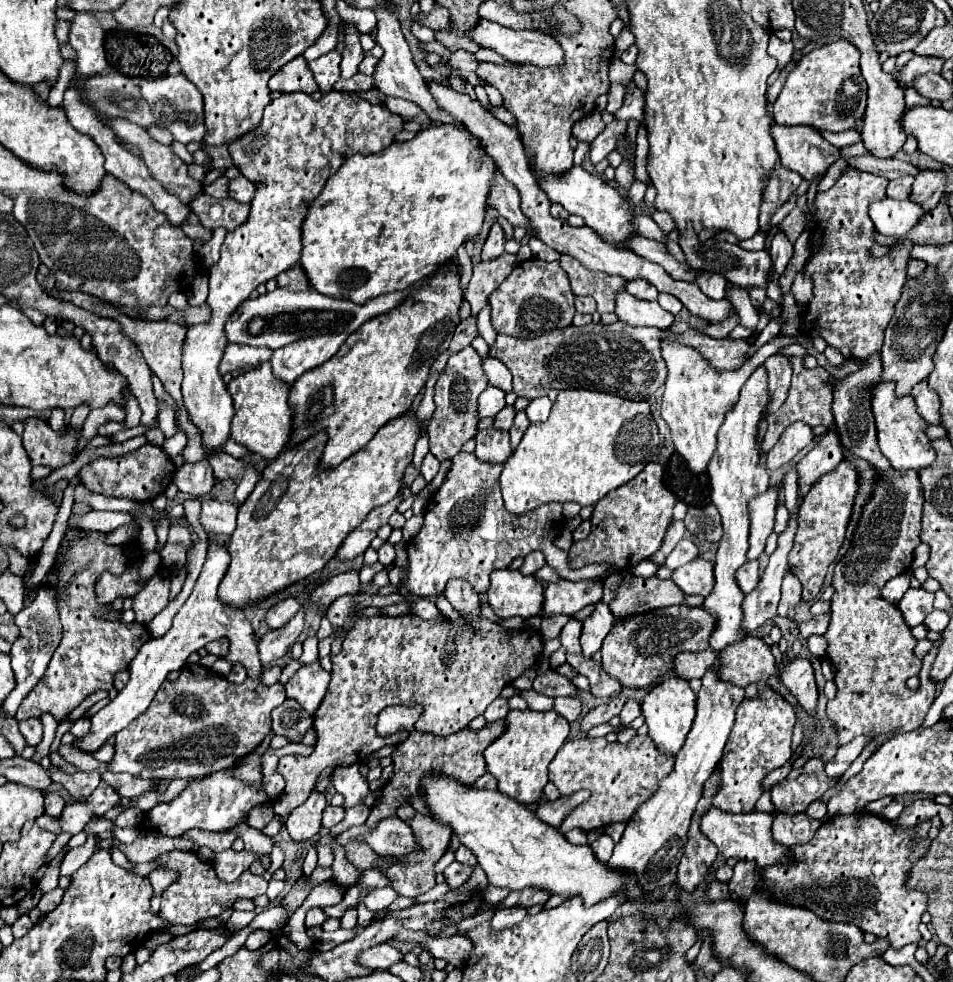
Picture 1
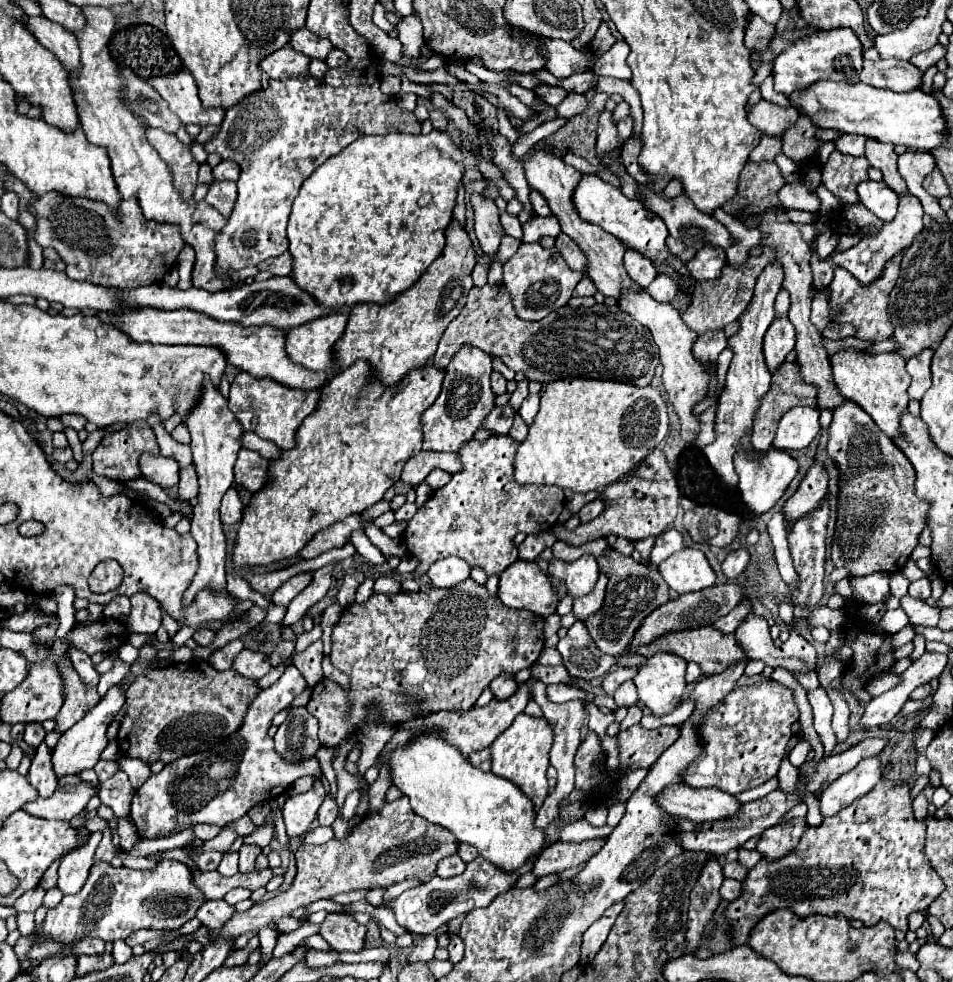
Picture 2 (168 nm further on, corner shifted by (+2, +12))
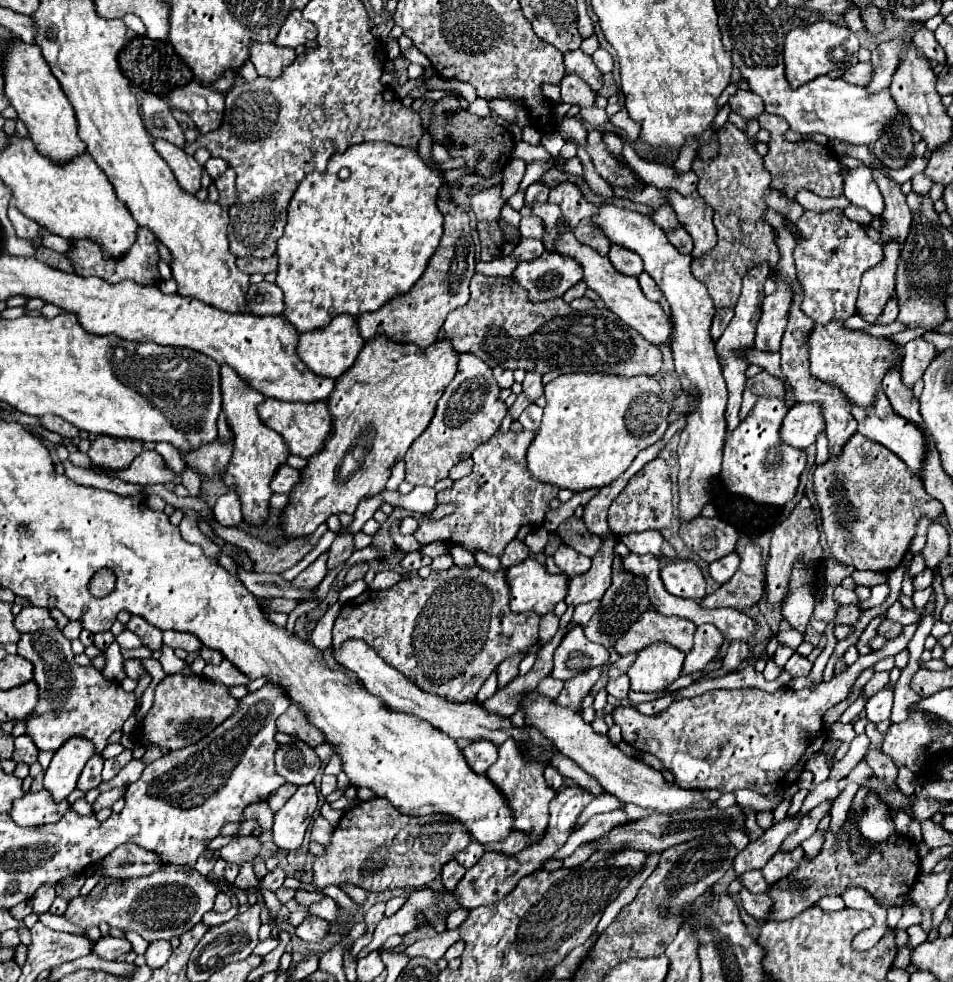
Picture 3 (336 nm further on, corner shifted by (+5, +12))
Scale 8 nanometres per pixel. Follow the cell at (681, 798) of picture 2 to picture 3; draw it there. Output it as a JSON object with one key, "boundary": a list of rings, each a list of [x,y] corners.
{"boundary":[[[530,692],[528,696],[524,696],[522,708],[526,708],[526,726],[538,728],[546,738],[550,738],[556,744],[556,748],[562,754],[572,758],[584,772],[594,776],[606,792],[614,794],[624,804],[632,802],[636,806],[650,808],[650,810],[660,812],[660,814],[670,814],[670,812],[676,812],[676,810],[692,808],[694,802],[706,800],[706,790],[680,788],[674,782],[668,782],[662,776],[662,772],[646,766],[644,762],[640,762],[636,758],[630,758],[630,756],[622,754],[618,750],[618,746],[610,744],[608,736],[596,734],[592,730],[592,726],[586,724],[582,720],[582,716],[578,712],[574,712],[572,708],[560,708],[552,700],[542,698],[536,692]]]}

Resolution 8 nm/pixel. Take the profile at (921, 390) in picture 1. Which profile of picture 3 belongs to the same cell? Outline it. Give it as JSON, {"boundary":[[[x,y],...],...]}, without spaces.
{"boundary":[[[916,338],[904,346],[904,362],[902,362],[902,382],[906,388],[912,388],[916,380],[922,378],[924,370],[936,356],[936,348],[922,338]]]}

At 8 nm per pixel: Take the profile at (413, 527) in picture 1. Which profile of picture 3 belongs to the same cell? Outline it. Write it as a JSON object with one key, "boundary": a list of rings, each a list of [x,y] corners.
{"boundary":[[[460,354],[458,372],[438,400],[430,426],[406,452],[406,482],[412,486],[434,486],[438,480],[448,476],[456,462],[470,458],[478,444],[490,440],[506,416],[506,404],[498,398],[498,394],[500,388],[484,360],[472,354]]]}

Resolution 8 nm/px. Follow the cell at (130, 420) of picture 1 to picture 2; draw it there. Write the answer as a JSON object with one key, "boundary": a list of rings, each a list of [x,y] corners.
{"boundary":[[[98,428],[94,432],[89,433],[87,439],[83,442],[83,456],[92,453],[105,434],[107,432],[103,428]]]}

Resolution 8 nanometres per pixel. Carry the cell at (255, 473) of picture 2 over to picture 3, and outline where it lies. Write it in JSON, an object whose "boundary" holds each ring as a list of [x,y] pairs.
{"boundary":[[[282,464],[278,470],[276,470],[276,476],[272,478],[272,490],[274,492],[290,492],[296,484],[298,484],[298,470],[290,468],[288,464]]]}

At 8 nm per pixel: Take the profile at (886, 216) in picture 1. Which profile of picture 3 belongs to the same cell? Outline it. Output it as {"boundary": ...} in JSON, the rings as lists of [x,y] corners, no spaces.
{"boundary":[[[860,166],[844,178],[844,196],[854,206],[866,208],[872,216],[880,216],[884,212],[882,192],[876,186],[868,166]]]}

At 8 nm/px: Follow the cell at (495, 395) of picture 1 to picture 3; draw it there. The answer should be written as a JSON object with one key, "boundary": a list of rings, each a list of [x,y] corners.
{"boundary":[[[496,366],[492,372],[494,372],[494,380],[498,382],[500,388],[510,388],[510,386],[512,386],[514,378],[512,378],[512,372],[510,372],[510,370],[504,370],[504,368]]]}

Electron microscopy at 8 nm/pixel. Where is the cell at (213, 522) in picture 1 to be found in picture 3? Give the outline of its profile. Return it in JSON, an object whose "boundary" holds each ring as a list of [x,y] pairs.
{"boundary":[[[228,492],[220,496],[212,508],[214,518],[218,520],[220,526],[236,526],[242,522],[242,508],[240,508],[240,498],[236,492]]]}

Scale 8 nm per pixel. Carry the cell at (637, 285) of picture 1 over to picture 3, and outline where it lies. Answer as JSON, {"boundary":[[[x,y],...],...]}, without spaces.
{"boundary":[[[612,246],[608,258],[610,258],[612,266],[616,266],[618,272],[624,272],[628,276],[638,276],[644,270],[640,256],[636,256],[634,252],[628,252],[626,248],[620,248],[620,246]]]}

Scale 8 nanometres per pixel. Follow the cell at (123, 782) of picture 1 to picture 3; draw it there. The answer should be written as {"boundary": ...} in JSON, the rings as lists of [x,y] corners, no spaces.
{"boundary":[[[96,754],[96,756],[92,756],[92,760],[88,760],[88,764],[84,766],[84,770],[82,770],[82,774],[80,774],[78,790],[88,792],[88,790],[96,788],[96,786],[102,782],[102,778],[100,778],[102,764],[104,764],[104,760],[102,760],[100,754]]]}

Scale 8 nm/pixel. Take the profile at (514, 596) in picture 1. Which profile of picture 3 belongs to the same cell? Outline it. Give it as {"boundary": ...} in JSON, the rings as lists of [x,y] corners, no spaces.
{"boundary":[[[534,558],[506,568],[506,580],[510,586],[510,608],[516,614],[532,610],[544,616],[564,600],[568,590],[568,578],[564,574],[548,574],[544,564]]]}

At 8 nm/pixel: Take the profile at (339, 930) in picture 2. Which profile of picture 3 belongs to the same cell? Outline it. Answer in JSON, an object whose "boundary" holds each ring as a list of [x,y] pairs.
{"boundary":[[[310,914],[296,928],[296,936],[300,936],[306,942],[322,942],[328,936],[328,928],[330,928],[330,922],[326,922],[324,918],[318,918],[318,916]]]}

